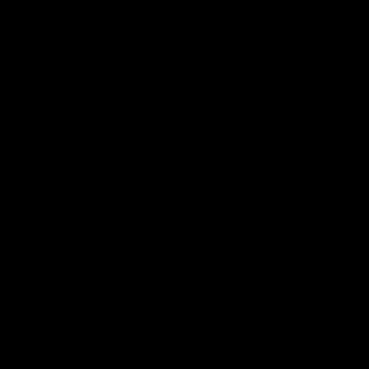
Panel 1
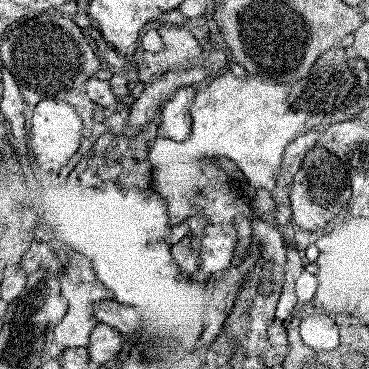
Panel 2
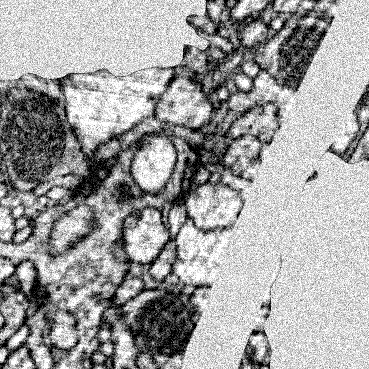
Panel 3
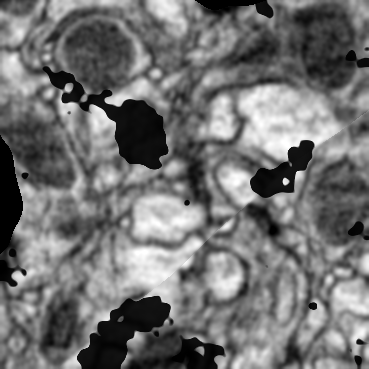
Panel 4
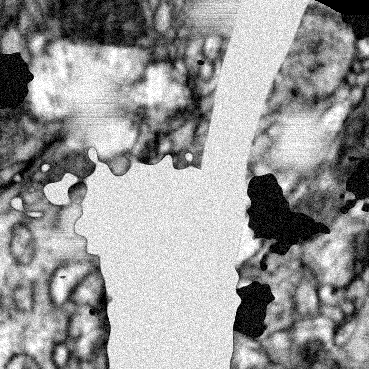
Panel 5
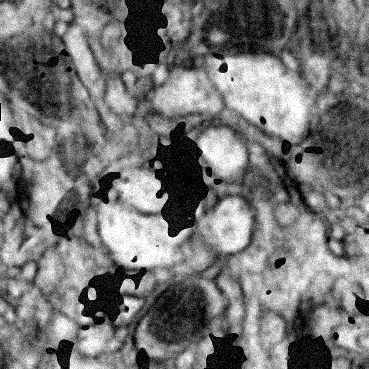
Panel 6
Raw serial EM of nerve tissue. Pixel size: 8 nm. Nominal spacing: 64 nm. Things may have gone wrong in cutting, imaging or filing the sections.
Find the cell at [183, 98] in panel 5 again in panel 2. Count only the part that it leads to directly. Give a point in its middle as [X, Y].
[177, 124]

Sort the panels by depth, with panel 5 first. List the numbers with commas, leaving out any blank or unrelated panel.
5, 6, 3, 4, 2

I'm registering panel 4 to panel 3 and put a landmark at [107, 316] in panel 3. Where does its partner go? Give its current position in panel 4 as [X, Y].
[222, 367]

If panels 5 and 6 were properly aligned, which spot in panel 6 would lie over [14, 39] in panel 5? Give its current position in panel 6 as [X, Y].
[313, 64]

